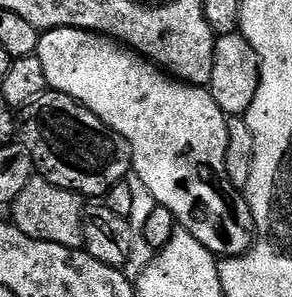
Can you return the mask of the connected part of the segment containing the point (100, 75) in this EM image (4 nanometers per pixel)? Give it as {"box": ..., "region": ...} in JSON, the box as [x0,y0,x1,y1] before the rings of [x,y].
{"box":[35,29,255,259],"region":[[[50,29],[42,32],[41,42],[35,56],[39,59],[39,63],[43,63],[43,71],[47,75],[47,83],[52,92],[67,95],[71,99],[75,99],[83,107],[90,109],[96,117],[103,119],[103,123],[107,123],[107,127],[114,129],[129,144],[129,150],[133,152],[132,170],[139,173],[140,178],[143,179],[144,186],[154,196],[156,204],[167,207],[167,211],[171,211],[171,215],[175,215],[180,228],[186,229],[191,235],[195,235],[195,239],[199,239],[199,243],[203,243],[203,247],[207,247],[221,259],[241,257],[253,246],[255,234],[253,232],[251,207],[245,202],[242,190],[236,189],[227,175],[227,163],[225,162],[227,159],[227,139],[229,138],[227,114],[215,103],[215,99],[209,93],[208,88],[186,85],[185,82],[170,77],[168,73],[154,65],[152,61],[142,57],[140,53],[130,49],[128,45],[122,45],[121,42],[114,41],[112,37],[107,37],[100,33],[90,33],[87,29]]]}

